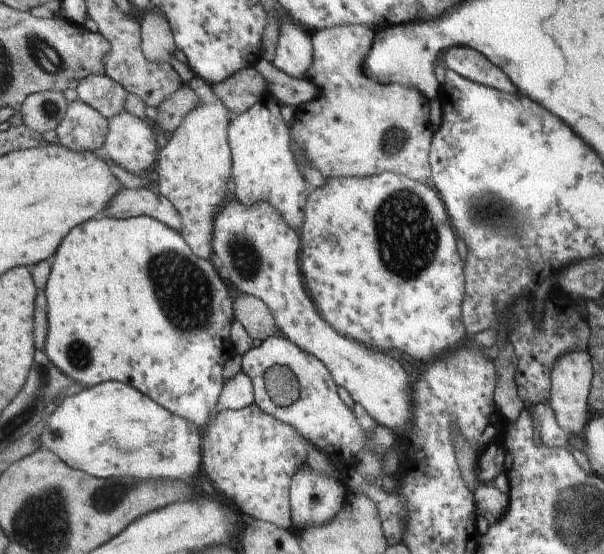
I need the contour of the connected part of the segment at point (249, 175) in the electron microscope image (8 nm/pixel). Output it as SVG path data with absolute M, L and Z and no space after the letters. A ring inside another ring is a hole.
M266 91L256 106L232 120L229 128L229 143L232 148L232 177L236 189L234 194L244 206L253 206L255 202L261 202L261 200L271 202L283 214L285 222L289 222L289 226L299 232L305 224L305 206L312 186L301 174L297 160L293 156L291 130L290 126L283 122L281 107L282 105L273 98L273 94Z

